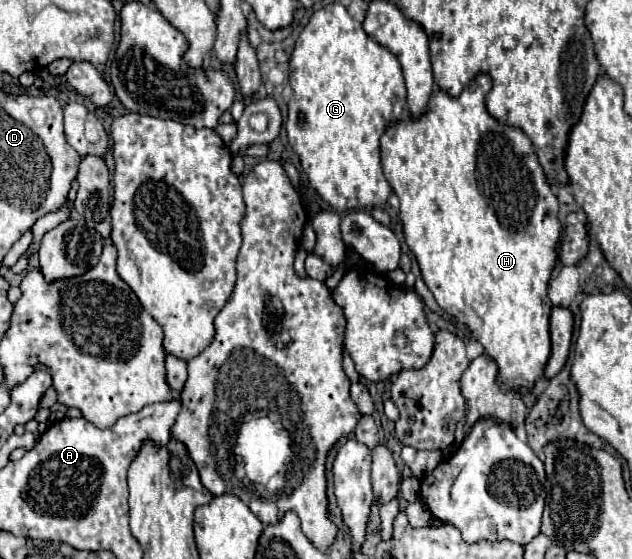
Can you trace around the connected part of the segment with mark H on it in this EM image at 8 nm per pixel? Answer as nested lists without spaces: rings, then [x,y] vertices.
[[[477,76],[473,78],[465,90],[461,92],[459,98],[451,98],[445,92],[433,92],[431,100],[429,100],[429,112],[423,114],[421,118],[411,118],[411,120],[401,120],[395,122],[387,128],[387,132],[381,136],[381,164],[383,164],[383,172],[385,178],[389,180],[389,184],[393,186],[393,192],[399,196],[401,200],[401,222],[403,222],[403,234],[405,234],[405,242],[411,248],[411,252],[415,254],[423,280],[427,284],[427,288],[433,292],[437,304],[451,316],[455,316],[459,322],[467,324],[467,328],[471,330],[471,334],[475,336],[475,340],[479,340],[487,352],[489,358],[495,360],[497,364],[497,384],[501,390],[515,390],[519,394],[533,390],[535,382],[543,378],[543,370],[545,364],[549,360],[551,354],[551,334],[549,334],[549,314],[551,314],[551,300],[547,298],[547,284],[553,272],[553,266],[557,262],[557,242],[561,238],[561,222],[557,218],[557,198],[553,196],[549,182],[543,174],[543,168],[539,166],[539,162],[535,160],[533,154],[533,144],[531,140],[515,126],[505,126],[499,124],[485,108],[485,96],[491,90],[491,80],[489,76]]]

